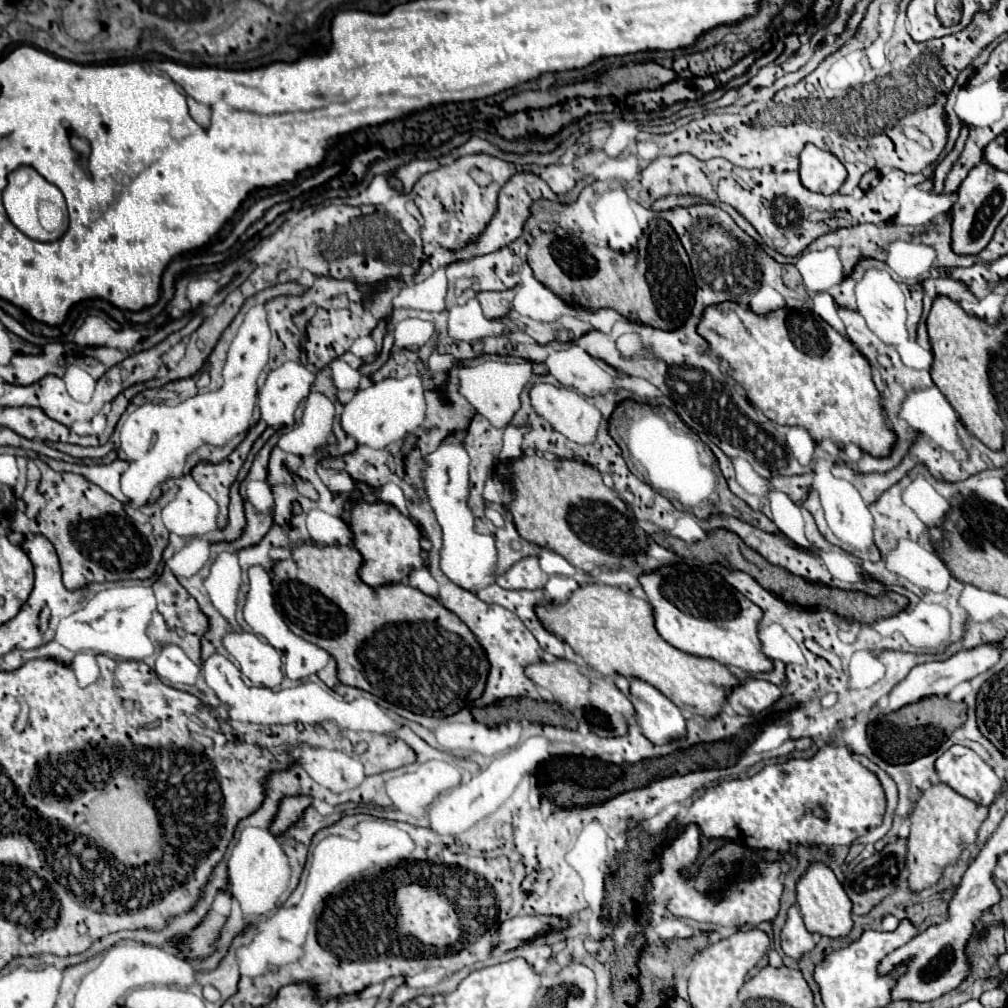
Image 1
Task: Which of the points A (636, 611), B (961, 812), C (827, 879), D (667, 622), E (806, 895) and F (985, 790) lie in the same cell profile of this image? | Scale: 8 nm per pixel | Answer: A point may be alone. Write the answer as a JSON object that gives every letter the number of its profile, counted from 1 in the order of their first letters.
{"A":1,"B":2,"C":3,"D":4,"E":3,"F":5}

